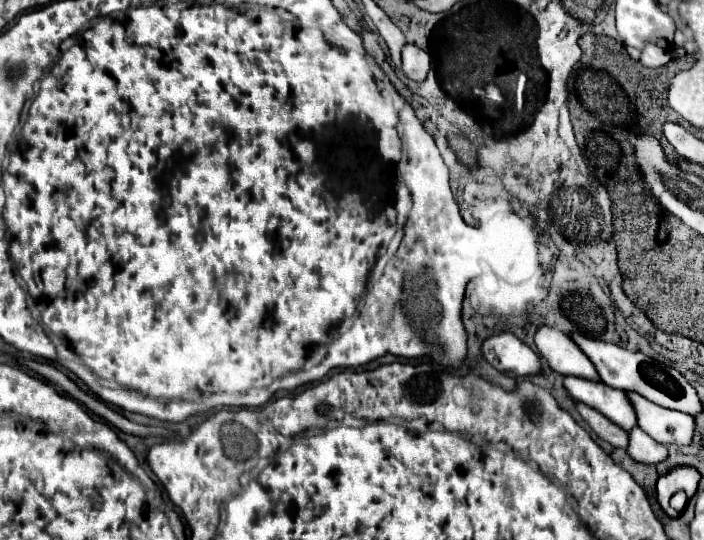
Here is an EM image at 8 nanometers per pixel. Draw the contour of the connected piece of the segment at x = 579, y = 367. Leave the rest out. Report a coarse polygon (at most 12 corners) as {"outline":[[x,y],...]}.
{"outline":[[540,327],[534,341],[556,373],[600,381],[568,335]]}

